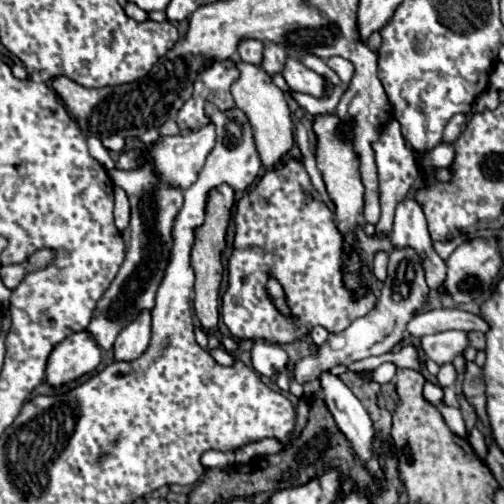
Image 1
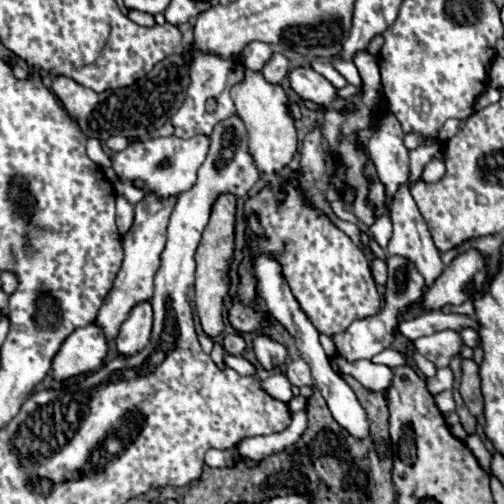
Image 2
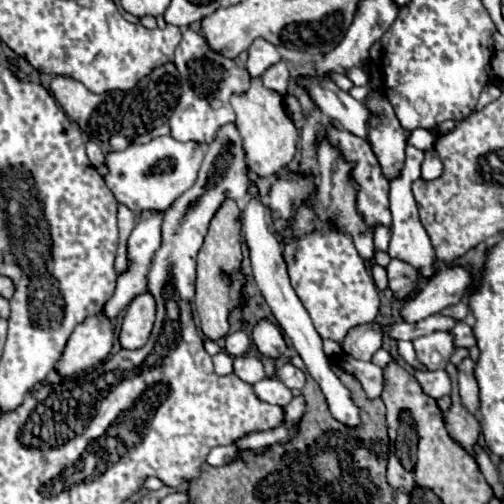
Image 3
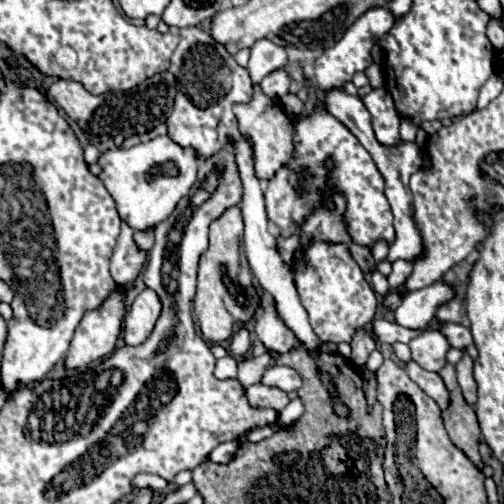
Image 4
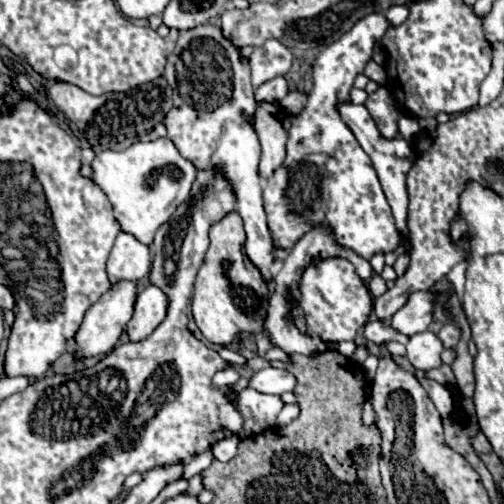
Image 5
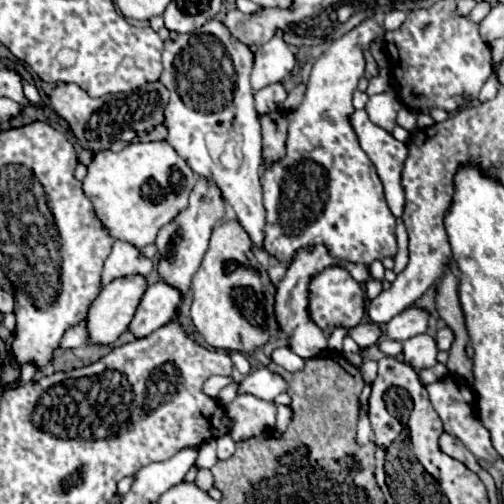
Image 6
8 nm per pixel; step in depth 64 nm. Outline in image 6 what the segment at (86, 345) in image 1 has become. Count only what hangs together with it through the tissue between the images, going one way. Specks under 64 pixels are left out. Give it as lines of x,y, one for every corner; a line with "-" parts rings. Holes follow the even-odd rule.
144,276
116,278
108,286
104,286
104,290
92,302
92,308
88,310
88,316
86,316
88,340
96,346
108,346
108,344
116,342
116,338
128,328
128,324
130,324
130,320
136,312
136,304
140,304
140,296
144,294
144,288
146,288
146,278

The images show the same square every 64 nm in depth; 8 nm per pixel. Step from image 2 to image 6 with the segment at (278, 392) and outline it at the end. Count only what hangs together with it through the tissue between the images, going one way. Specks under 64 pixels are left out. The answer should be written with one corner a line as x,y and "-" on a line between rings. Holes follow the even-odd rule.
238,394
234,402
226,406
226,416
232,420
230,436
240,442
274,428
276,404
252,394

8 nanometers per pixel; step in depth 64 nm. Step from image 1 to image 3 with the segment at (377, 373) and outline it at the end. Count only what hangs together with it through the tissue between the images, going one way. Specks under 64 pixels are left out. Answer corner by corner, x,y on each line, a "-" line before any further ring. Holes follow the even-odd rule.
342,356
338,360
338,364
346,372
356,376
370,396
378,396
380,394
382,384
384,384
384,368
380,368
380,366
372,364
372,362
362,362
362,360
350,358
350,356

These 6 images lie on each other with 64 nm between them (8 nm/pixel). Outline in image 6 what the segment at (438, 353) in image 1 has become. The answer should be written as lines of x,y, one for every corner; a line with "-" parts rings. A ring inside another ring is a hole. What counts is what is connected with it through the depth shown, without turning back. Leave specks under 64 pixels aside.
418,334
404,342
404,352
402,352
404,362
410,364
416,372
436,366
438,364
436,354
438,354
436,340
428,334

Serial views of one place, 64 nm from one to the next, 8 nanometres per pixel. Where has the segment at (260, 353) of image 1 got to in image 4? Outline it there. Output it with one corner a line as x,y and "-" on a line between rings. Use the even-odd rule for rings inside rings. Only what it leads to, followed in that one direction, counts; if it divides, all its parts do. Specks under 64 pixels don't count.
272,302
256,318
254,330
268,352
284,354
292,348
300,348
300,344
296,344
296,338
292,336
292,332
288,332
288,328
284,328
282,320
276,316
276,308
272,308

